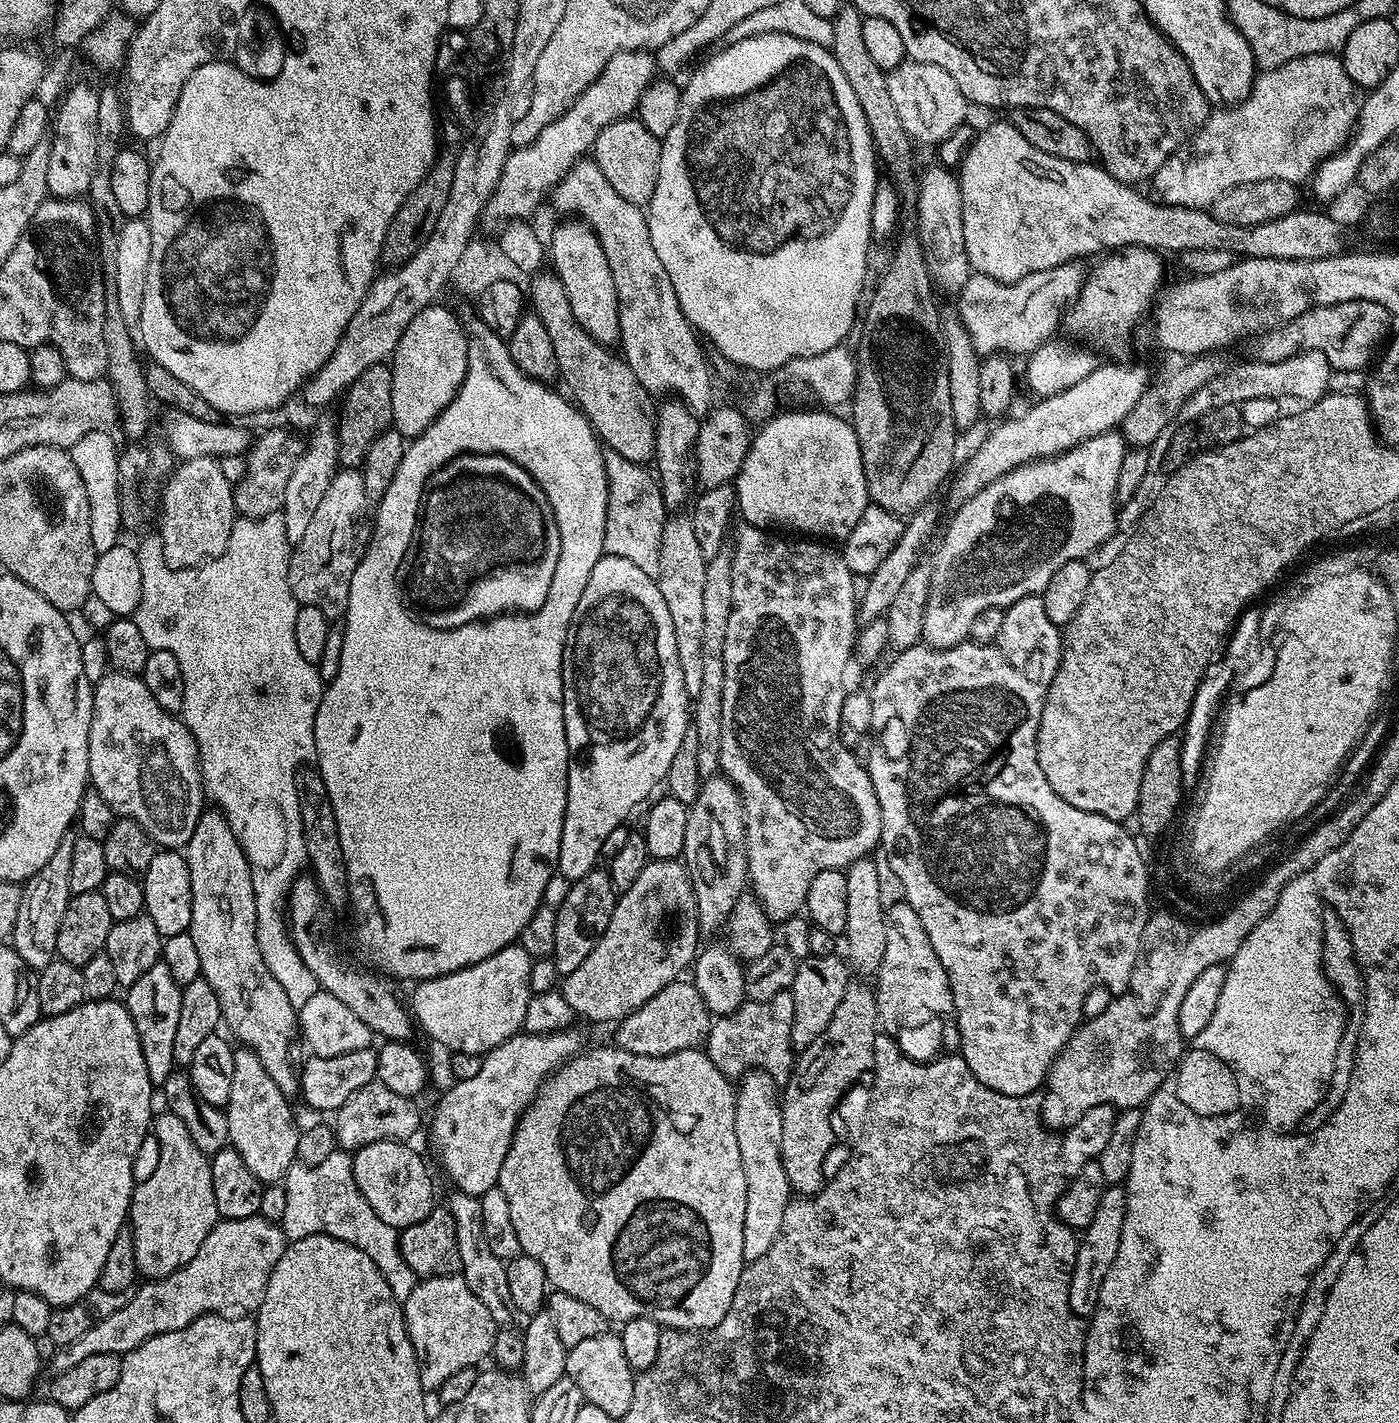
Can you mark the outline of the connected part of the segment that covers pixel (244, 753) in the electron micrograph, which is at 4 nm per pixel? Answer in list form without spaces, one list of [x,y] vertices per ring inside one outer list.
[[[280,512],[266,514],[266,518],[237,518],[230,530],[230,542],[224,553],[218,558],[208,560],[205,564],[200,564],[197,568],[170,567],[162,550],[162,538],[159,534],[152,534],[136,548],[136,557],[140,559],[142,566],[142,602],[138,602],[134,619],[138,630],[142,630],[142,638],[146,638],[149,649],[170,650],[170,654],[174,654],[174,658],[178,658],[178,666],[182,666],[182,682],[184,683],[182,719],[196,740],[200,751],[200,779],[211,803],[212,800],[216,803],[213,805],[223,812],[230,830],[234,830],[234,838],[238,838],[238,842],[246,854],[246,862],[250,866],[250,878],[254,882],[254,902],[256,903],[258,951],[262,953],[262,962],[266,962],[270,974],[274,974],[274,978],[278,981],[278,986],[282,986],[282,990],[286,990],[286,998],[290,998],[290,1006],[294,1006],[298,1010],[302,1006],[306,1006],[306,1002],[310,1002],[310,998],[314,998],[314,994],[318,991],[318,985],[314,974],[310,974],[310,970],[306,970],[306,966],[292,942],[286,915],[288,893],[291,892],[296,877],[305,871],[308,858],[304,845],[304,823],[298,802],[296,777],[302,768],[300,763],[307,756],[309,759],[316,750],[314,718],[320,705],[320,699],[324,696],[326,684],[320,678],[319,667],[306,662],[306,658],[302,658],[301,652],[298,651],[298,641],[294,639],[294,617],[298,615],[300,605],[297,604],[288,581],[289,555],[290,545],[286,538],[286,522]]]

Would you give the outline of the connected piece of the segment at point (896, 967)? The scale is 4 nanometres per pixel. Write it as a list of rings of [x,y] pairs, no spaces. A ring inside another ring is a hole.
[[[901,902],[887,908],[884,917],[886,918],[886,954],[882,954],[882,966],[874,973],[876,1018],[879,1027],[888,1034],[899,1032],[905,1019],[903,1016],[907,1012],[924,1012],[920,1014],[931,1014],[936,1018],[951,1017],[956,1007],[952,1001],[948,975],[946,970],[942,970],[942,962],[938,962],[938,954],[934,954],[934,946],[930,946],[930,938],[926,938],[926,929],[922,927],[918,914],[914,914],[914,910],[907,902]]]

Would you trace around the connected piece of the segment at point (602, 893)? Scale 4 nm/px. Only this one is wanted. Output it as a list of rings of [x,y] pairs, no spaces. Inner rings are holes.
[[[597,866],[590,874],[571,881],[566,898],[562,898],[562,906],[556,909],[558,927],[554,930],[554,950],[551,959],[558,966],[561,977],[569,976],[588,955],[598,942],[598,938],[610,926],[610,914],[614,914],[614,906],[618,899],[618,890],[612,885],[607,871]]]

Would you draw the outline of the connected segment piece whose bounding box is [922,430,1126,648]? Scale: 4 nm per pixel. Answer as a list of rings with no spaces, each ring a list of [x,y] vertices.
[[[1119,431],[1103,432],[1092,436],[1086,442],[1074,446],[1070,450],[1060,453],[1058,456],[1050,456],[1047,460],[1035,460],[1032,464],[1023,464],[1022,467],[1014,469],[1010,474],[998,478],[993,484],[987,484],[974,498],[967,500],[965,504],[955,509],[952,521],[944,532],[944,541],[936,552],[936,560],[931,563],[932,577],[930,578],[930,594],[926,602],[926,614],[922,622],[924,631],[923,643],[934,648],[952,648],[956,644],[963,644],[968,640],[970,625],[974,618],[982,614],[987,608],[1007,609],[1008,605],[1018,602],[1023,596],[1035,596],[1043,593],[1044,588],[1054,578],[1058,566],[1066,566],[1071,560],[1084,560],[1095,550],[1099,544],[1108,540],[1108,535],[1118,528],[1118,505],[1116,503],[1116,487],[1118,486],[1118,474],[1122,474],[1122,458],[1126,451],[1124,437]]]

